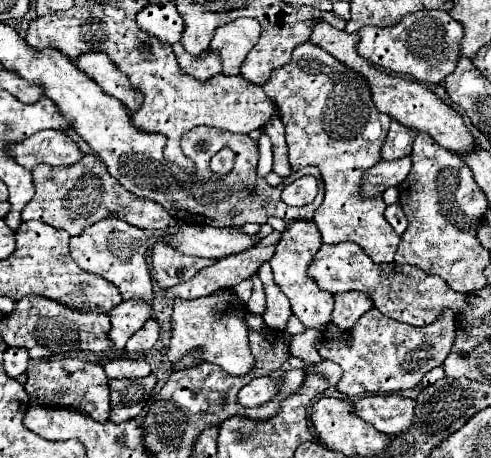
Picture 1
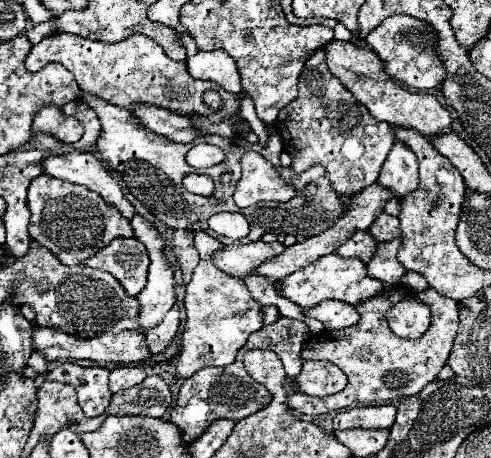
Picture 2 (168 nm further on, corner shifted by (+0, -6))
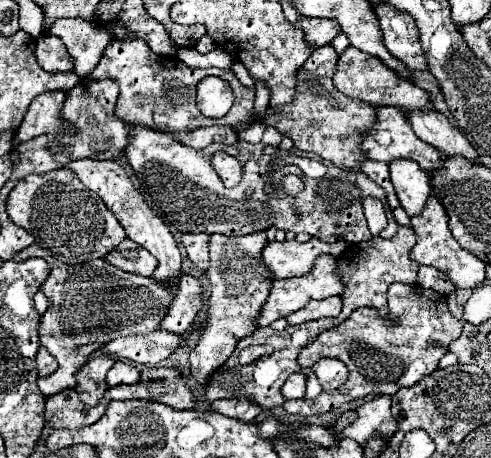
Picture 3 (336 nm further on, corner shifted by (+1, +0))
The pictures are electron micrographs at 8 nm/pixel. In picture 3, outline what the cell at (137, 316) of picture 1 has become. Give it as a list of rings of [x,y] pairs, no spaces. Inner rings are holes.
[[[92,158],[70,160],[68,168],[82,180],[84,186],[94,190],[104,200],[104,204],[112,210],[112,214],[124,226],[126,236],[130,240],[134,240],[136,244],[140,244],[142,248],[146,248],[158,260],[158,266],[156,266],[152,278],[160,284],[172,284],[180,276],[180,250],[178,250],[178,244],[176,244],[172,232],[168,230],[168,226],[162,222],[162,218],[158,218],[156,212],[148,208],[142,194],[130,182],[130,176],[126,174],[126,170],[114,160],[92,160]]]

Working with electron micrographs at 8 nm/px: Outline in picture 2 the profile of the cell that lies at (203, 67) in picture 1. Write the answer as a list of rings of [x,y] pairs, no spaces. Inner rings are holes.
[[[55,34],[55,36],[43,38],[39,44],[31,48],[29,56],[25,58],[25,68],[29,72],[37,72],[51,62],[63,64],[75,76],[83,92],[103,98],[115,106],[121,106],[123,110],[133,110],[135,104],[153,104],[157,108],[165,108],[181,116],[201,114],[203,118],[209,118],[209,122],[213,124],[225,122],[225,118],[239,114],[237,94],[223,90],[221,86],[217,86],[217,82],[191,78],[189,72],[185,70],[185,62],[169,60],[163,48],[143,34],[139,36],[133,34],[129,40],[123,40],[117,44],[93,42],[73,34]],[[207,90],[217,90],[221,94],[223,108],[219,112],[205,110],[203,92]]]

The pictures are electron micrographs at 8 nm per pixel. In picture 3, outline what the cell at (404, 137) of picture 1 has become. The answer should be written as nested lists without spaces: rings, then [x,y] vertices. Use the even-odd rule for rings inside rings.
[[[398,158],[388,162],[388,168],[396,196],[402,208],[408,212],[408,216],[422,212],[426,198],[430,194],[430,182],[428,176],[416,164],[416,160]]]

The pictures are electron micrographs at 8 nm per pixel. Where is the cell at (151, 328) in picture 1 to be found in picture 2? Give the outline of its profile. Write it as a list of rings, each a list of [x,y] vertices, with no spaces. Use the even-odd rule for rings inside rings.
[[[173,306],[173,308],[165,314],[165,318],[163,318],[157,326],[153,326],[153,330],[149,330],[149,334],[145,334],[145,336],[147,336],[149,350],[151,350],[153,354],[163,352],[163,350],[171,344],[171,340],[177,336],[179,324],[181,324],[179,306]]]

